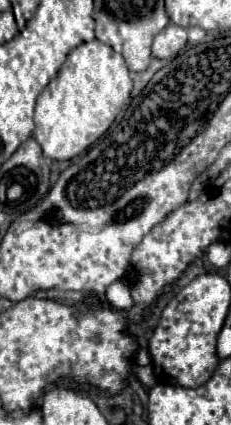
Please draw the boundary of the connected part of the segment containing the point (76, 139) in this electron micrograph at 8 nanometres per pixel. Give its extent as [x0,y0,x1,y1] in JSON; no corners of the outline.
[32,40,133,160]

